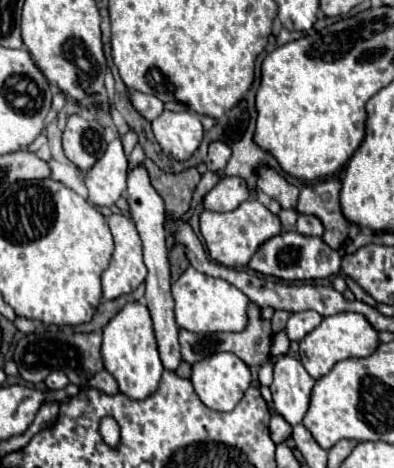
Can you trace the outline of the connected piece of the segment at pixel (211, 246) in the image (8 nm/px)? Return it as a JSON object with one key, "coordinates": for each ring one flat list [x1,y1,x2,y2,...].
{"coordinates":[[251,199,241,203,235,211,217,213,217,211,203,211,201,213,201,233,205,237,207,249,211,257,225,265,225,267,247,267,259,245,269,241,271,237,277,237,283,233,281,221,277,215,273,215,261,201]]}

